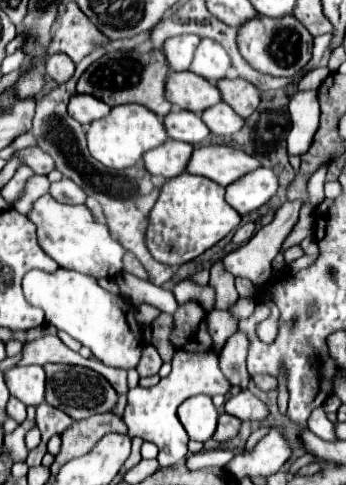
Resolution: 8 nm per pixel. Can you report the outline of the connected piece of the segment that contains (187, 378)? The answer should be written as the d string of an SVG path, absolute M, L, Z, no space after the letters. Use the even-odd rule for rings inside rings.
M176 351L172 359L172 373L166 379L160 379L158 385L148 389L138 385L128 391L128 405L122 419L128 427L130 437L136 435L144 441L154 443L158 447L158 463L162 467L172 467L188 457L188 435L176 417L178 405L192 395L206 393L214 397L214 395L226 395L228 391L230 391L230 381L222 375L218 367L218 355L214 351L206 351L202 355Z

